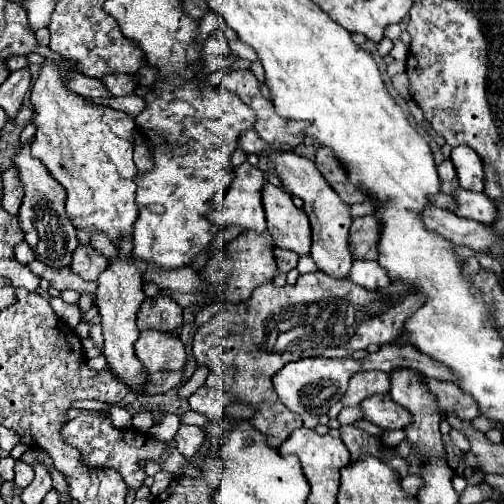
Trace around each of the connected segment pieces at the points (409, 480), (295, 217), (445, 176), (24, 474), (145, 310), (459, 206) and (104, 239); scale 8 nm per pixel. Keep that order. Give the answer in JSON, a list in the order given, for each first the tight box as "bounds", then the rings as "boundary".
[{"bounds":[402,475,422,495],"boundary":[[[408,475],[408,477],[404,477],[402,479],[402,487],[406,489],[406,491],[410,491],[410,495],[418,495],[418,491],[422,489],[422,477],[420,475]]]},{"bounds":[262,183,310,255],"boundary":[[[266,183],[262,191],[262,203],[268,221],[268,233],[276,247],[296,251],[298,255],[310,255],[310,223],[304,209],[292,203],[290,193],[272,183]]]},{"bounds":[438,159,456,181],"boundary":[[[444,159],[440,165],[438,165],[438,175],[442,181],[452,181],[456,177],[456,171],[454,171],[454,165],[450,159]]]},{"bounds":[14,461,34,487],"boundary":[[[16,461],[16,467],[14,467],[14,471],[16,471],[16,477],[14,477],[14,483],[18,485],[18,487],[28,487],[30,483],[32,483],[32,479],[34,479],[34,471],[32,471],[32,465],[26,465],[24,461]]]},{"bounds":[138,295,182,331],"boundary":[[[168,295],[146,297],[142,307],[138,309],[138,329],[158,329],[158,331],[174,331],[182,325],[182,307]]]},{"bounds":[450,189,496,223],"boundary":[[[456,189],[452,193],[452,199],[454,199],[454,207],[450,211],[458,217],[474,219],[480,223],[492,223],[496,219],[496,205],[484,193]]]},{"bounds":[90,232,117,260],"boundary":[[[102,232],[93,234],[90,238],[90,244],[98,251],[98,253],[102,253],[108,260],[117,257],[115,245],[112,244],[108,237]]]}]

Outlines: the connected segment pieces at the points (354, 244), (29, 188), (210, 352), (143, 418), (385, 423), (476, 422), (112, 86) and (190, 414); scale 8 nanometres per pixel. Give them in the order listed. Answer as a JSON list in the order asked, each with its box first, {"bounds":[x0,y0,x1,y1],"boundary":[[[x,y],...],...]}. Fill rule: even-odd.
[{"bounds":[350,215,380,259],"boundary":[[[366,215],[354,219],[350,227],[350,251],[354,259],[378,259],[380,223],[376,217]]]},{"bounds":[14,141,78,267],"boundary":[[[32,141],[22,143],[14,155],[14,165],[16,165],[20,181],[24,185],[24,199],[20,205],[20,227],[26,233],[24,241],[36,251],[38,243],[42,239],[46,239],[48,249],[46,249],[46,253],[36,253],[36,259],[40,259],[42,263],[46,263],[50,267],[68,267],[72,253],[78,247],[78,237],[76,237],[76,227],[72,225],[72,221],[68,219],[68,215],[64,211],[66,191],[64,191],[64,187],[60,187],[60,183],[56,183],[56,179],[52,179],[52,175],[44,167],[44,163],[30,155],[30,143]]]},{"bounds":[194,271,428,449],"boundary":[[[322,271],[300,275],[294,285],[276,287],[272,283],[264,283],[256,287],[250,299],[238,305],[228,305],[198,329],[194,337],[194,359],[200,367],[210,367],[210,375],[220,375],[220,383],[224,383],[222,389],[230,403],[250,403],[256,409],[252,425],[266,435],[270,447],[278,449],[294,429],[302,427],[302,419],[284,405],[278,405],[278,395],[270,381],[272,375],[286,363],[302,357],[348,357],[352,351],[366,349],[370,343],[388,343],[388,339],[398,339],[406,319],[412,317],[426,301],[428,297],[424,293],[408,287],[400,279],[390,281],[384,291],[368,291],[350,279],[334,279]]]},{"bounds":[132,408,153,433],"boundary":[[[143,408],[132,418],[132,425],[143,433],[153,426],[153,417],[148,409]]]},{"bounds":[360,393,412,431],"boundary":[[[388,393],[368,397],[360,403],[360,407],[366,421],[388,431],[404,429],[408,427],[408,423],[412,423],[412,415],[408,415],[408,411],[404,411],[404,407],[400,407]]]},{"bounds":[471,415,503,433],"boundary":[[[482,415],[472,420],[471,423],[472,425],[474,425],[474,427],[476,427],[476,429],[479,429],[479,431],[482,431],[483,433],[486,433],[488,430],[492,428],[499,428],[499,429],[503,428],[501,423],[493,421]]]},{"bounds":[101,74,137,97],"boundary":[[[108,74],[101,81],[115,97],[131,95],[137,86],[134,76],[128,74]]]},{"bounds":[182,410,208,430],"boundary":[[[193,410],[187,411],[182,417],[183,423],[198,426],[203,430],[203,427],[208,423],[208,419],[202,414]]]}]

